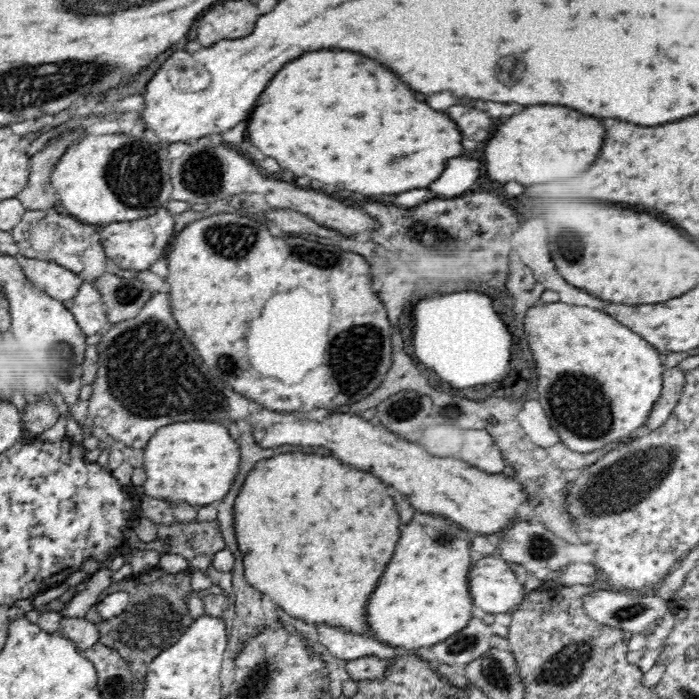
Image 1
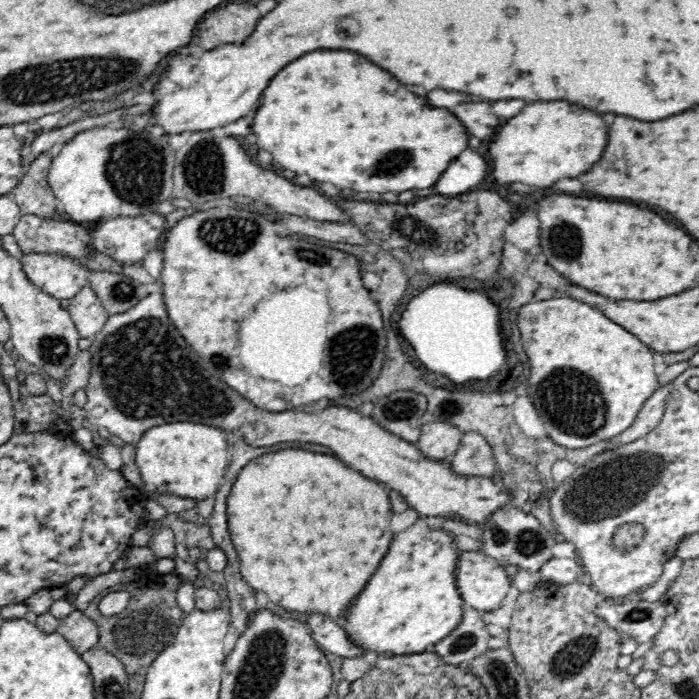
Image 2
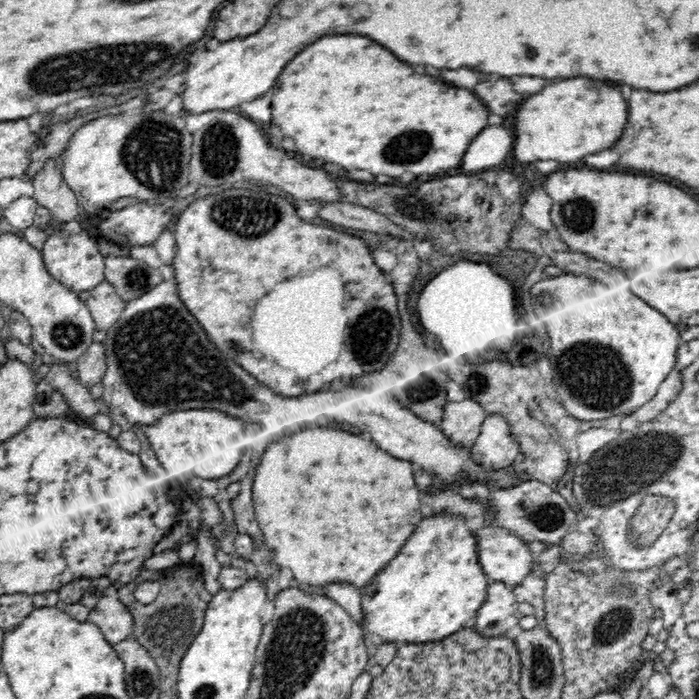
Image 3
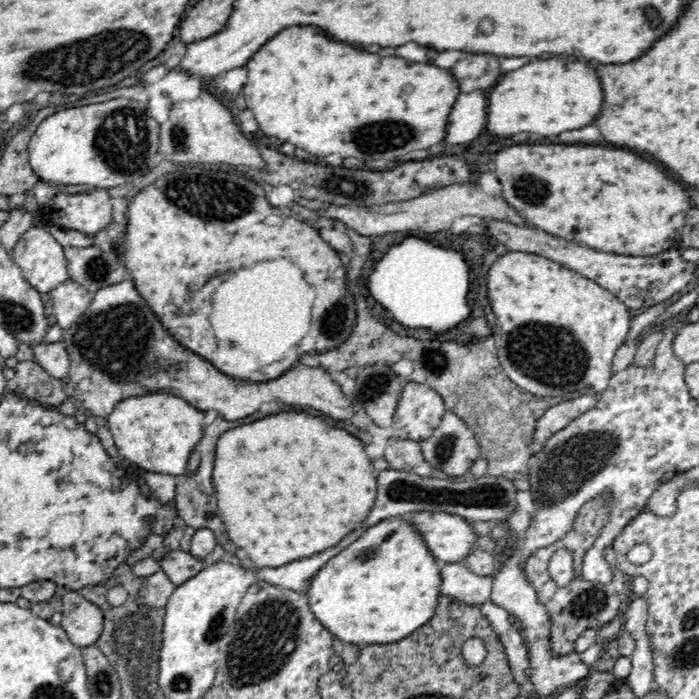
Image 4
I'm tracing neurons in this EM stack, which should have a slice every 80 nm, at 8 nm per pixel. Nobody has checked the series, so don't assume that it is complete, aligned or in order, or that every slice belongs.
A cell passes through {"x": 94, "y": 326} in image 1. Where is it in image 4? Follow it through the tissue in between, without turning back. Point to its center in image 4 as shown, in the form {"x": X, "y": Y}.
{"x": 70, "y": 300}

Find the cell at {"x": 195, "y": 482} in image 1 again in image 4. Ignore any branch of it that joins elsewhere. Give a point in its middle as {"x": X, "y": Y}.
{"x": 157, "y": 433}

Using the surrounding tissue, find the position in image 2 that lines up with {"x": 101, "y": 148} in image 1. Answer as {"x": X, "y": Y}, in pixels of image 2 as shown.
{"x": 101, "y": 148}

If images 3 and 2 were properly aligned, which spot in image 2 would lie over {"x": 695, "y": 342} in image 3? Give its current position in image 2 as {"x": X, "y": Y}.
{"x": 667, "y": 368}

